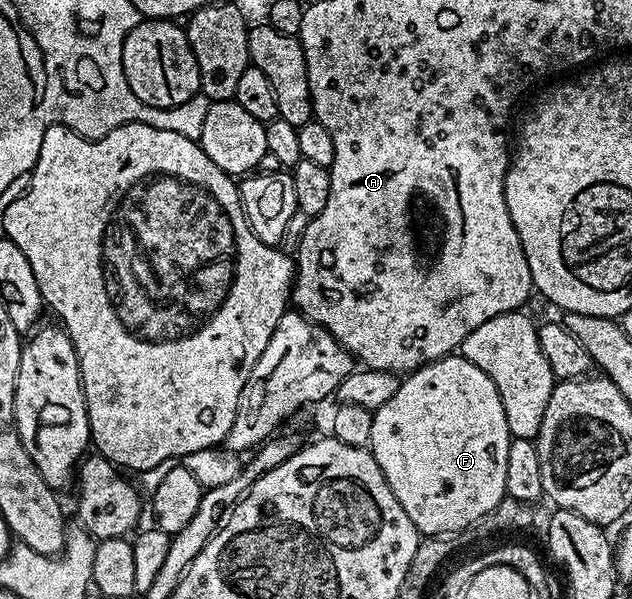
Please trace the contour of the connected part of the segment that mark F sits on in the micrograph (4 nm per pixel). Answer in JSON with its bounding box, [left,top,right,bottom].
[367,354,511,537]

